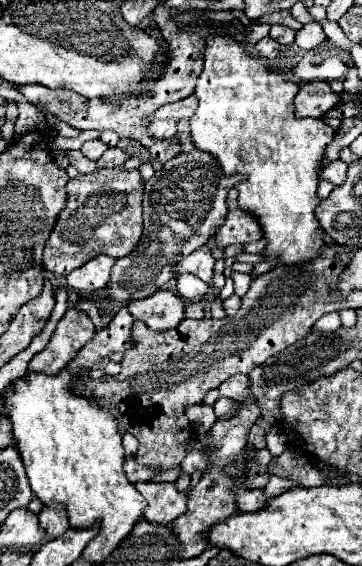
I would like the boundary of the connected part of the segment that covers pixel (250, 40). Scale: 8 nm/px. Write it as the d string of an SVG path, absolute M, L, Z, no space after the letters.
M249 21L246 24L249 24L252 28L252 31L246 36L247 44L256 44L259 40L269 35L271 26L268 24L253 24Z

